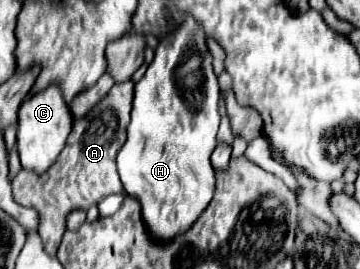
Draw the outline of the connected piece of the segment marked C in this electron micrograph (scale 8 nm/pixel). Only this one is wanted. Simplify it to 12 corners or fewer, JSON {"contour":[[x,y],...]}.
{"contour":[[60,85],[32,93],[18,111],[24,169],[60,155],[72,111]]}

